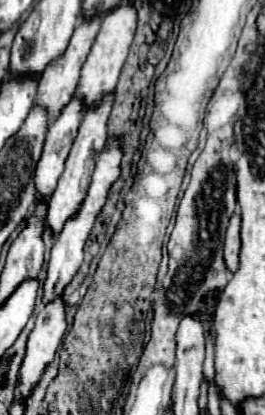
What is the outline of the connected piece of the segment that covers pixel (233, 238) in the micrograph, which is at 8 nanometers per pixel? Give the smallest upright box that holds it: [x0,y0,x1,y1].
[224,215,240,273]

